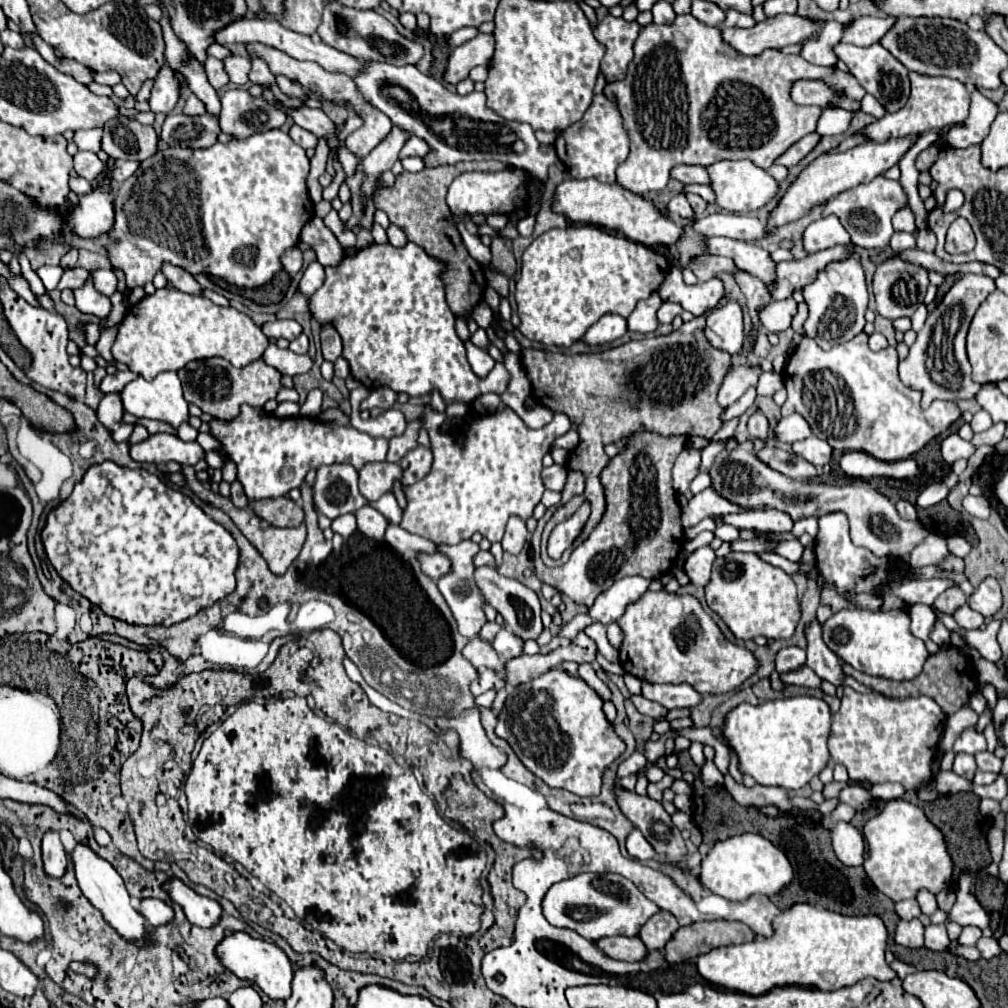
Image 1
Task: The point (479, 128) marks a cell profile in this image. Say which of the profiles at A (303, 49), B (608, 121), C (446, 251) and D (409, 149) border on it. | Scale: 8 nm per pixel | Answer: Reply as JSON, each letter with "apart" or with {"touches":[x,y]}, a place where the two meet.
{"A":{"touches":[361,70]},"B":{"touches":[555,151]},"C":{"touches":[468,160]},"D":{"touches":[422,140]}}

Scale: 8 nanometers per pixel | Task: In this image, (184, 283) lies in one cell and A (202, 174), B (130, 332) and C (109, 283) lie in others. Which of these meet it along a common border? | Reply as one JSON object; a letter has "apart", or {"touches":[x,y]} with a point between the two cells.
{"A":{"touches":[179,267]},"B":{"touches":[184,291]},"C":"apart"}

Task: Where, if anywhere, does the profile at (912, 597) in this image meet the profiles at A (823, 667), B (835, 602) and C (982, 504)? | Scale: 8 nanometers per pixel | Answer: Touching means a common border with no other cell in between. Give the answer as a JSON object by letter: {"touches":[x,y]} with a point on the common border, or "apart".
{"A":"apart","B":{"touches":[899,597]},"C":"apart"}

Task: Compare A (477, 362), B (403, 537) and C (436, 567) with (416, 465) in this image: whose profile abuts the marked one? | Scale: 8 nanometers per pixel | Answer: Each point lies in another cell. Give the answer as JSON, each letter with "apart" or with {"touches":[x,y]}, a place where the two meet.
{"A":"apart","B":"apart","C":"apart"}

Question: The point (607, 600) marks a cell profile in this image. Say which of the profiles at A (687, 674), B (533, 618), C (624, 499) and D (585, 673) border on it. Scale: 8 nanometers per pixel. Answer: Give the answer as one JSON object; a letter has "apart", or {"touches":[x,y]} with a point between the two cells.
{"A":{"touches":[631,603]},"B":"apart","C":{"touches":[620,579]},"D":"apart"}

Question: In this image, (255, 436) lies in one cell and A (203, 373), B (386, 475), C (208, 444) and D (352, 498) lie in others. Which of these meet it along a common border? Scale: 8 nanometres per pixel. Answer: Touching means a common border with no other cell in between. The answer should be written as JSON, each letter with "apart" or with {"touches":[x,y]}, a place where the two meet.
{"A":{"touches":[238,412]},"B":{"touches":[372,462]},"C":{"touches":[219,441]},"D":{"touches":[340,463]}}

